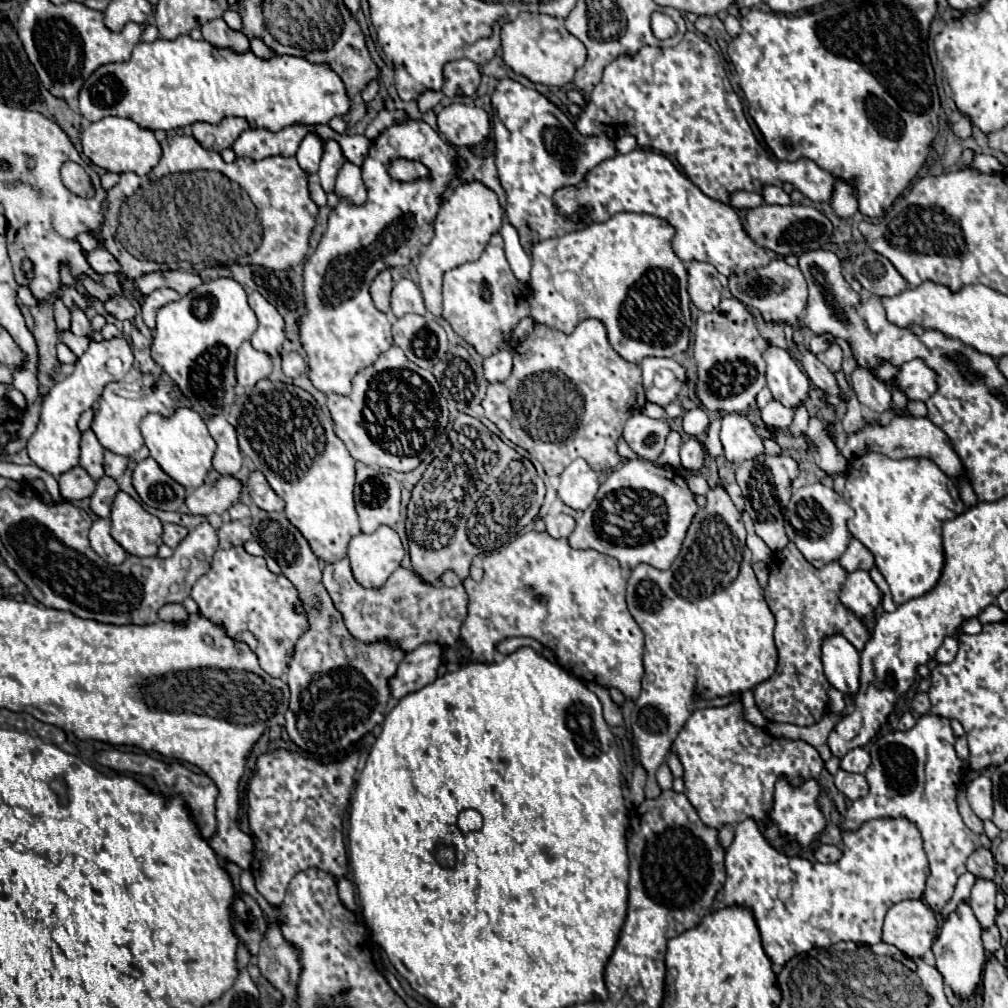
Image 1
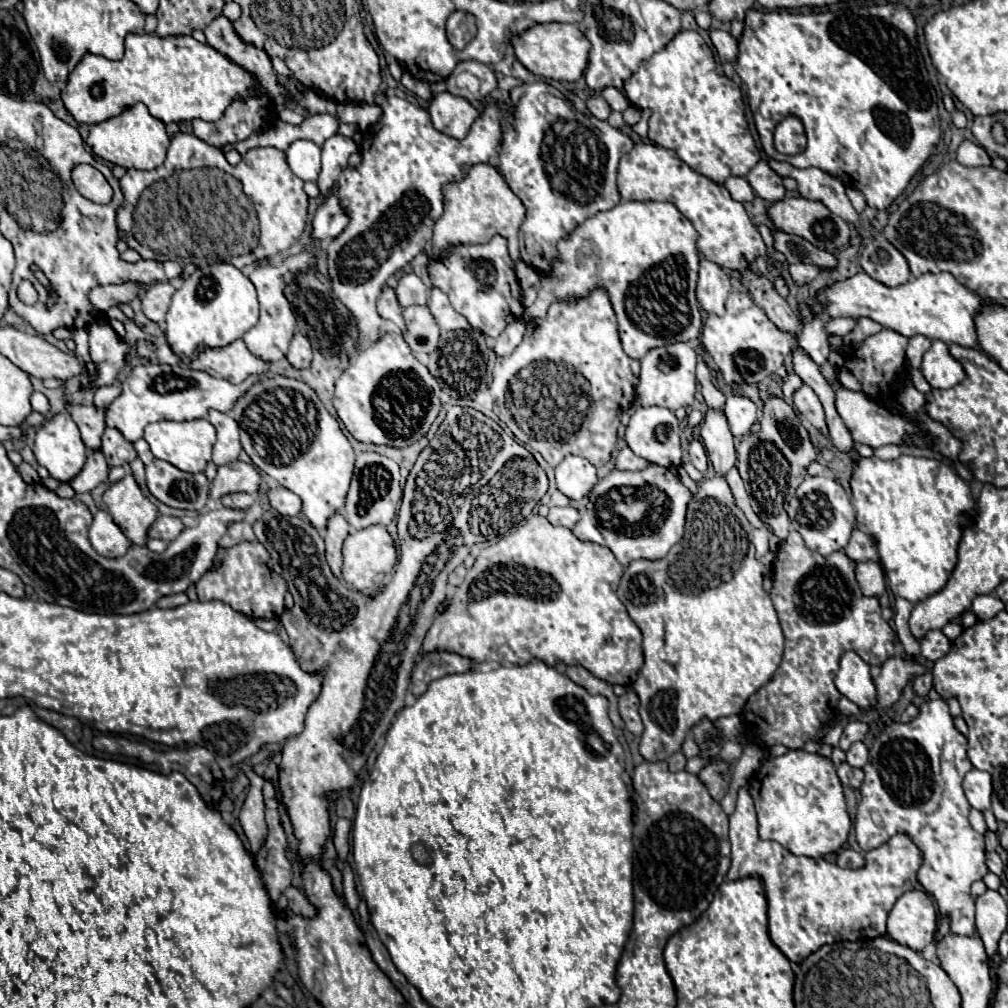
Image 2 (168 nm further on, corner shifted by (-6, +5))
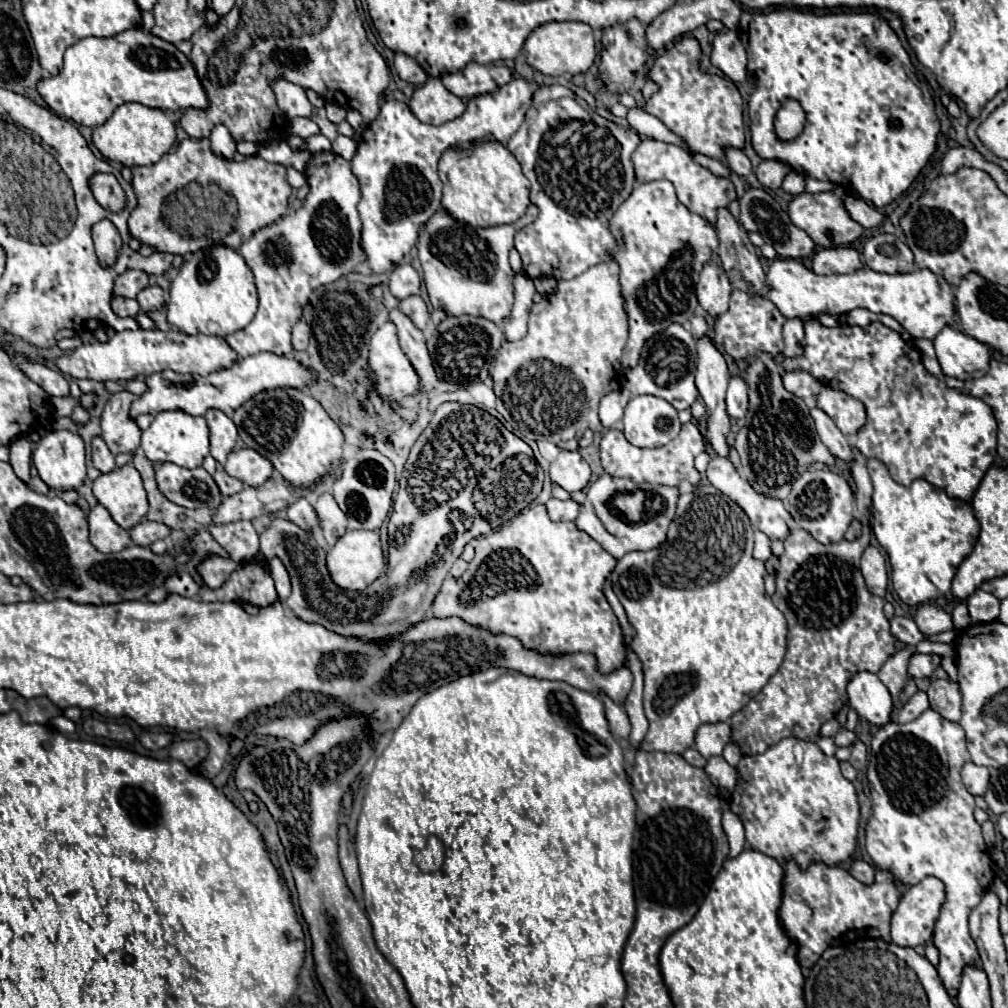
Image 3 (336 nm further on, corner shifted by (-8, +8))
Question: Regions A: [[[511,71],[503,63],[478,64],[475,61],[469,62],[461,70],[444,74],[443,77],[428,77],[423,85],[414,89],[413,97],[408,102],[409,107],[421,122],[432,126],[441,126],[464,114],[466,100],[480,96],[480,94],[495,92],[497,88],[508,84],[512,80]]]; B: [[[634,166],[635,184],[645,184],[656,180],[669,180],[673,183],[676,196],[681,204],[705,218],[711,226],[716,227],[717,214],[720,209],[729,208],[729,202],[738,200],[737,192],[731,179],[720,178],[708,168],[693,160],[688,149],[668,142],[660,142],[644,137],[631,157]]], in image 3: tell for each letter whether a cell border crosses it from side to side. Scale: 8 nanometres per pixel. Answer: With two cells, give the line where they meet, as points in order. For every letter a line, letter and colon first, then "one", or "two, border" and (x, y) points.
A: two, border (440, 78), (442, 83), (452, 93), (465, 100)
B: one

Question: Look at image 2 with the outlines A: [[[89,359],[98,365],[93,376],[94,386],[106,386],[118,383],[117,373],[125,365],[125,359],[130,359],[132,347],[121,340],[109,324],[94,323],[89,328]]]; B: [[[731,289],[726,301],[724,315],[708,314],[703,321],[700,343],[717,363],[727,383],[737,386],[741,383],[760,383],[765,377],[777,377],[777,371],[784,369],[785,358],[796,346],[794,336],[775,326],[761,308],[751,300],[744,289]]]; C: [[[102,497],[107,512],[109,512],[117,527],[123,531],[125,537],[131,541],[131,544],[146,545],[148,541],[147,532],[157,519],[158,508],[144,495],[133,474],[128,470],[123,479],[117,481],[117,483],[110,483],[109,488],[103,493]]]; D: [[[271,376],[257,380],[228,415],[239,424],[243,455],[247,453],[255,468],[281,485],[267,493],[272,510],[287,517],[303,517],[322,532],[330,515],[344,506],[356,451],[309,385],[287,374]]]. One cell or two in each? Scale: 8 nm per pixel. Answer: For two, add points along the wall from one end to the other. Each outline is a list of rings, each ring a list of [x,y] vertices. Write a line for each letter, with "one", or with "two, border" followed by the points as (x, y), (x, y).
A: one
B: one
C: one
D: two, border (281, 487), (287, 488), (299, 497), (302, 516)

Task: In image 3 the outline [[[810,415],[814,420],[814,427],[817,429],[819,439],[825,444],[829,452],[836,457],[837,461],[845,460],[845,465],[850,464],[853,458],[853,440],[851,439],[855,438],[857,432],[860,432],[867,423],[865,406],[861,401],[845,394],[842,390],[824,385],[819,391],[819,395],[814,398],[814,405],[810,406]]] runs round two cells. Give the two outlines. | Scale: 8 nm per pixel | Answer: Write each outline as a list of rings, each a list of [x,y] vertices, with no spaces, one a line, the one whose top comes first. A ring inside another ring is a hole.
[[[824,385],[819,395],[814,398],[814,406],[827,413],[841,433],[851,439],[855,438],[857,432],[867,423],[865,406],[860,400],[828,385]]]
[[[811,405],[810,415],[814,420],[814,427],[817,429],[819,439],[825,444],[829,452],[836,457],[837,461],[845,460],[845,465],[850,464],[853,458],[853,440],[849,436],[843,435],[835,425],[834,420],[821,408]]]

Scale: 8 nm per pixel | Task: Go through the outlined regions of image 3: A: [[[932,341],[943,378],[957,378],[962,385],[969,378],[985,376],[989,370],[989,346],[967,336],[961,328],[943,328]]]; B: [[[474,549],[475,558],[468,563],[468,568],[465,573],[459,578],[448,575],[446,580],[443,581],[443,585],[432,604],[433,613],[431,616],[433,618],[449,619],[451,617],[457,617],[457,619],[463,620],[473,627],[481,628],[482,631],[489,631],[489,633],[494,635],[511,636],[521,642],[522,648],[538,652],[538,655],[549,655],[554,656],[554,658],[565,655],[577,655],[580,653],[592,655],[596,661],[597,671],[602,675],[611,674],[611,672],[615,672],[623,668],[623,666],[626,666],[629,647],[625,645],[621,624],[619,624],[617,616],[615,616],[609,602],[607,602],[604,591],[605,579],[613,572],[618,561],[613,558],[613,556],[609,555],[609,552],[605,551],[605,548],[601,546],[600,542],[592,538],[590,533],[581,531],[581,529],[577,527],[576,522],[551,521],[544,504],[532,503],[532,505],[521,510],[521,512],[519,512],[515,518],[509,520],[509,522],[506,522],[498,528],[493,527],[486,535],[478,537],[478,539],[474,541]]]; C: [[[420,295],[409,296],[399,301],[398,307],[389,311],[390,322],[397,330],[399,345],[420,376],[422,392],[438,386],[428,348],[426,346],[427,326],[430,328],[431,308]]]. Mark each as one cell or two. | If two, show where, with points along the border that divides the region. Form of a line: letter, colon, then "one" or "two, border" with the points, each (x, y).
A: one
B: one
C: two, border (397, 307), (411, 320), (424, 332)

